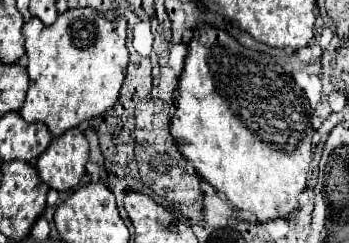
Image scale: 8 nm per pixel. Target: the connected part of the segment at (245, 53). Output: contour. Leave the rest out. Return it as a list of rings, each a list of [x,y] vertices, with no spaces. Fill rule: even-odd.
[[[199,25],[193,31],[193,39],[189,41],[189,53],[185,57],[185,67],[183,67],[183,71],[179,75],[177,91],[179,91],[179,97],[175,101],[175,115],[171,119],[171,135],[177,141],[177,147],[181,151],[181,155],[195,165],[197,173],[209,185],[213,185],[217,191],[223,191],[233,207],[255,213],[259,223],[265,223],[265,221],[271,221],[271,219],[277,219],[277,217],[285,217],[293,209],[297,209],[297,195],[307,185],[307,173],[309,173],[311,155],[313,155],[313,127],[311,127],[311,121],[309,121],[313,111],[311,111],[309,101],[303,95],[301,87],[295,83],[295,79],[291,75],[291,63],[287,61],[287,53],[285,51],[273,49],[273,47],[247,49],[237,39],[233,39],[227,31],[223,31],[223,29],[215,29],[211,25]]]

